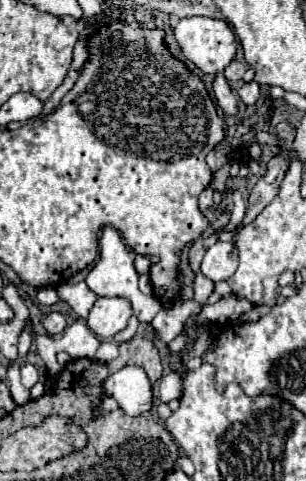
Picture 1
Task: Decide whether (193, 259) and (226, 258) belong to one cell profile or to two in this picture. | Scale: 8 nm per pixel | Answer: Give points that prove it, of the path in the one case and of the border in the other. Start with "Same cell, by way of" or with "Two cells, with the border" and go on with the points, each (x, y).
Two cells, with the border (199, 272), (199, 266), (201, 266), (202, 259), (204, 258), (206, 251), (212, 245), (214, 245), (214, 243), (221, 241)

